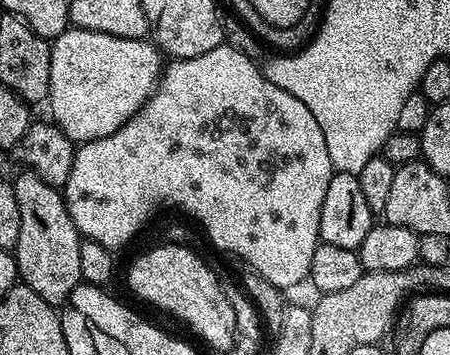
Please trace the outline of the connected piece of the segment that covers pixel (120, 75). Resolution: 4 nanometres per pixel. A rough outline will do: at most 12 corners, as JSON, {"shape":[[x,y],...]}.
{"shape":[[73,26],[52,41],[49,115],[75,145],[146,105],[149,39]]}

